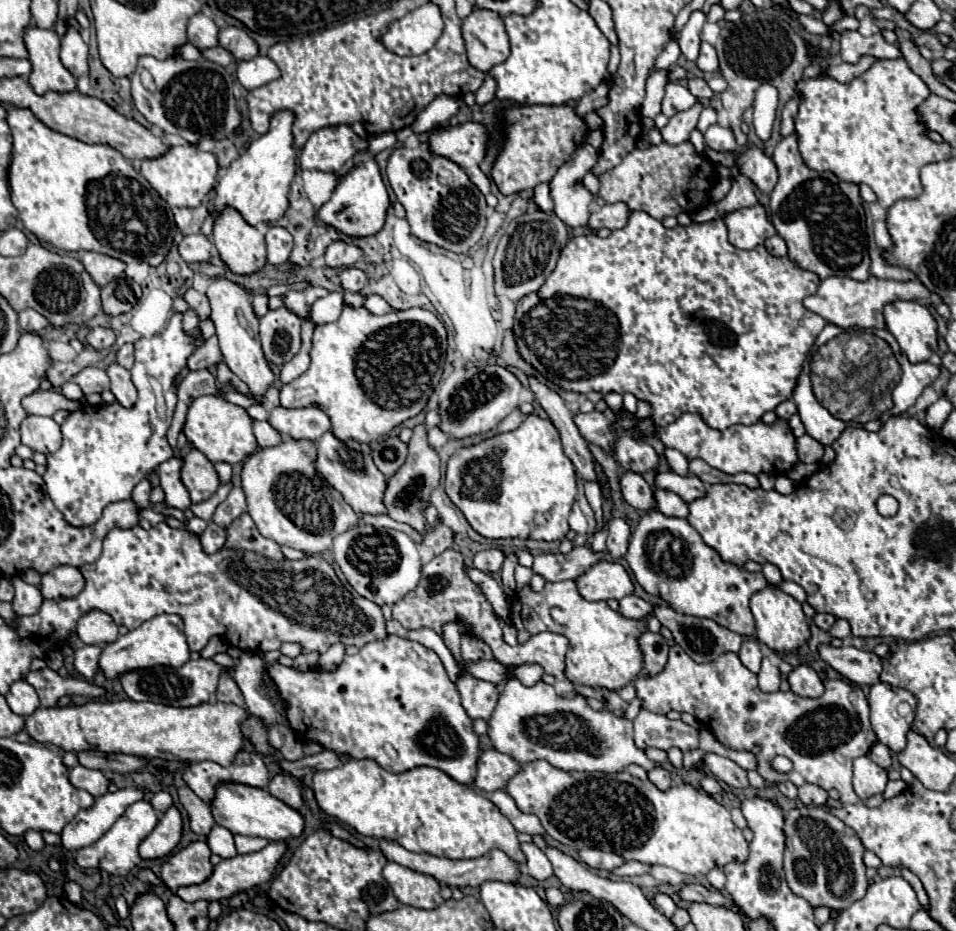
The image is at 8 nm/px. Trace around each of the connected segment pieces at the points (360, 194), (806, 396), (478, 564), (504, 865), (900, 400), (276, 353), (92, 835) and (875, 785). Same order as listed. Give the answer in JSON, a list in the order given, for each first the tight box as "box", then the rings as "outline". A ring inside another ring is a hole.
[{"box":[318,133,396,237],"outline":[[[380,133],[380,135],[372,135],[368,139],[370,147],[366,151],[359,153],[358,167],[354,167],[345,176],[338,181],[332,199],[320,207],[318,217],[340,229],[342,233],[350,235],[350,237],[362,237],[362,235],[374,235],[384,227],[384,219],[386,219],[386,209],[390,205],[388,201],[388,193],[374,156],[379,152],[393,148],[396,143],[396,135],[394,133]]]},{"box":[792,359,859,445],"outline":[[[808,359],[802,366],[802,375],[800,375],[798,387],[796,387],[794,395],[792,395],[792,401],[798,407],[798,415],[800,415],[800,419],[804,423],[804,427],[806,427],[806,433],[810,437],[814,437],[816,441],[820,441],[822,445],[832,445],[846,427],[859,426],[856,423],[834,419],[834,415],[830,415],[818,403],[818,399],[814,399],[814,391],[812,391],[812,383],[810,383],[810,362]]]},{"box":[474,549,504,573],"outline":[[[486,549],[486,551],[476,553],[474,557],[474,567],[484,573],[500,571],[502,563],[504,563],[504,553],[500,549]]]},{"box":[380,841,520,887],"outline":[[[380,841],[380,851],[386,855],[388,861],[394,861],[394,863],[400,863],[404,867],[410,867],[414,871],[420,871],[420,873],[426,873],[426,875],[432,875],[434,879],[438,879],[440,883],[446,883],[448,887],[478,887],[482,881],[492,881],[492,879],[498,879],[498,881],[506,881],[506,883],[516,883],[518,877],[520,877],[520,865],[514,863],[504,851],[500,849],[492,849],[488,851],[486,855],[478,857],[478,859],[468,859],[468,861],[454,861],[454,859],[446,859],[446,857],[434,857],[434,855],[428,855],[428,853],[412,853],[412,851],[406,851],[402,845],[398,843],[392,843],[392,841]]]},{"box":[863,329,940,431],"outline":[[[876,329],[874,331],[878,337],[886,339],[890,343],[890,347],[896,349],[896,359],[900,363],[900,369],[902,369],[902,377],[900,377],[900,383],[894,387],[892,391],[892,399],[894,399],[894,407],[890,411],[886,411],[882,414],[880,419],[869,421],[864,424],[863,427],[867,431],[878,431],[880,427],[892,416],[900,415],[904,413],[908,407],[912,407],[916,403],[916,399],[920,397],[920,393],[924,391],[924,387],[932,385],[932,381],[938,377],[940,369],[928,361],[924,363],[910,363],[908,357],[898,349],[896,345],[896,339],[890,331],[886,329]]]},{"box":[260,307,300,365],"outline":[[[288,307],[270,309],[260,319],[260,343],[274,365],[284,365],[300,351],[300,317]]]},{"box":[60,787,144,851],"outline":[[[138,787],[118,789],[114,793],[106,793],[94,799],[94,807],[80,811],[60,833],[60,847],[68,851],[82,849],[86,845],[94,845],[112,825],[114,821],[130,807],[132,803],[140,801],[144,791]]]},{"box":[854,755,888,801],"outline":[[[866,755],[854,759],[854,791],[862,801],[866,801],[876,793],[882,793],[886,783],[888,783],[886,769],[878,767]]]}]

